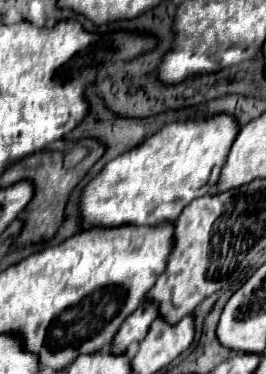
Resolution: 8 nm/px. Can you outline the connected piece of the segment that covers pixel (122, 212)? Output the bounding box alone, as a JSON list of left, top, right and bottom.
[78,114,238,230]

